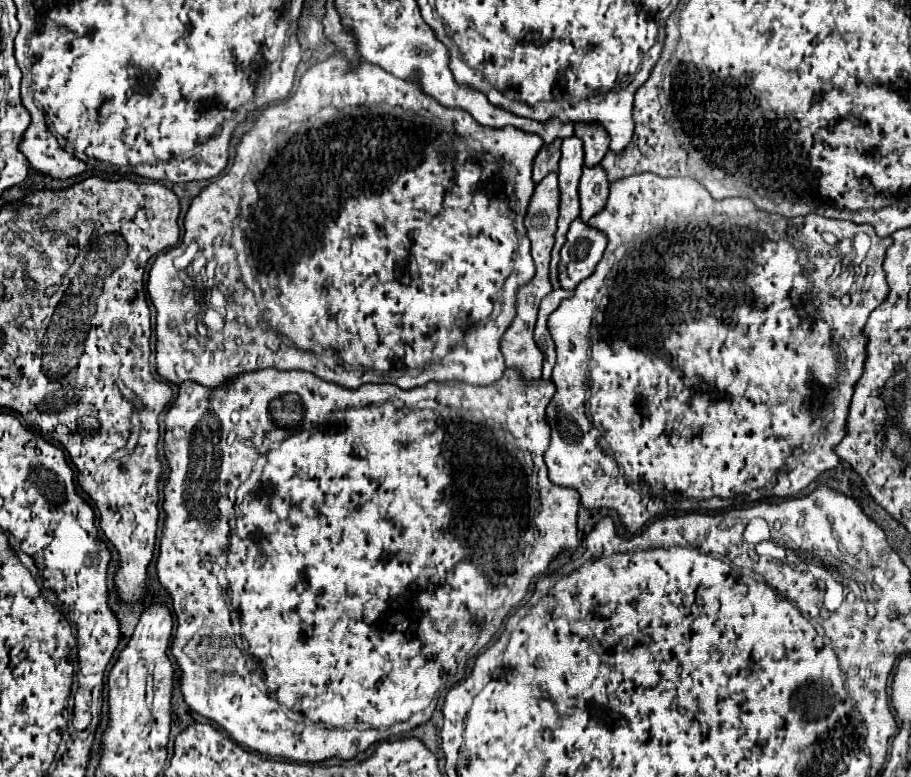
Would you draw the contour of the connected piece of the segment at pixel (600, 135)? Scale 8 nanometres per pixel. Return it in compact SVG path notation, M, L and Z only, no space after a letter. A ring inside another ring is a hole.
M576 124L574 136L578 136L584 142L586 152L586 166L594 166L604 158L608 152L608 132L598 124Z

